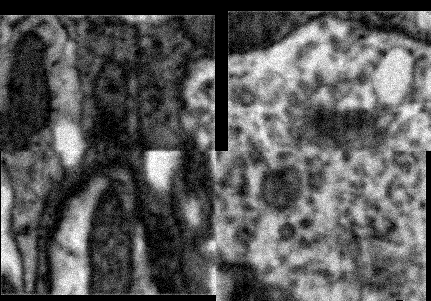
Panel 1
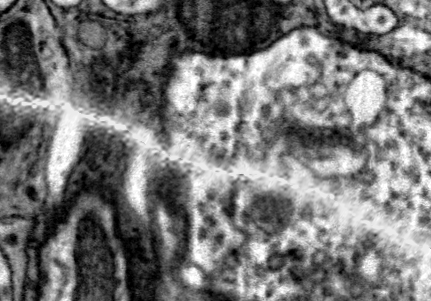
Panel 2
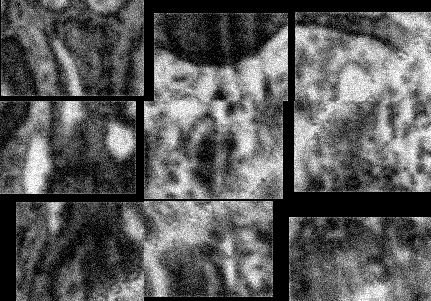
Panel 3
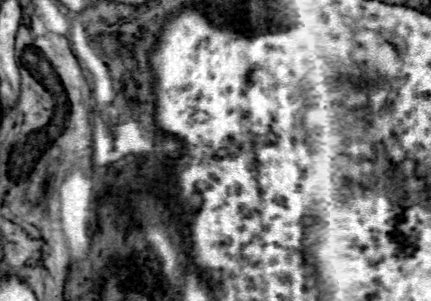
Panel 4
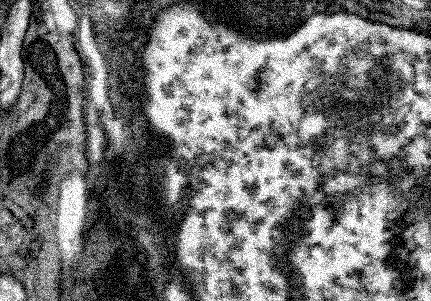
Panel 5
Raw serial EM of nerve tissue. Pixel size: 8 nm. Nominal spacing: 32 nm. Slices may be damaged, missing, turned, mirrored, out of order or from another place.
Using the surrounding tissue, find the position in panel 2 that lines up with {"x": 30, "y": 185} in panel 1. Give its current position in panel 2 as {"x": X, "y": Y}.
{"x": 12, "y": 200}

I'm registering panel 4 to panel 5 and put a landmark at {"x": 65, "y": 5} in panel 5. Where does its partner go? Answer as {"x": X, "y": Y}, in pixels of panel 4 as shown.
{"x": 53, "y": 9}

